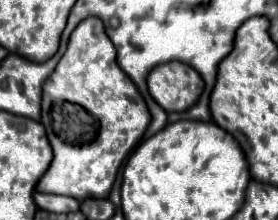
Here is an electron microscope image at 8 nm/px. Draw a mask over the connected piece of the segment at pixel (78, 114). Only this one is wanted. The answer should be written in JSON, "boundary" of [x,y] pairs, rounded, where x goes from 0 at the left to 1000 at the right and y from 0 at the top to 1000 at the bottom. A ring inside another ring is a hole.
{"boundary":[[[309,77],[295,105],[281,105],[252,159],[237,241],[158,377],[151,568],[165,577],[180,659],[194,677],[194,723],[158,805],[137,823],[129,868],[216,877],[273,895],[281,914],[302,914],[309,895],[381,895],[446,714],[511,632],[525,577],[540,568],[540,505],[511,432],[489,414],[489,386],[453,350],[453,332],[432,323],[417,286],[417,223],[374,150],[374,114],[353,77]]]}

